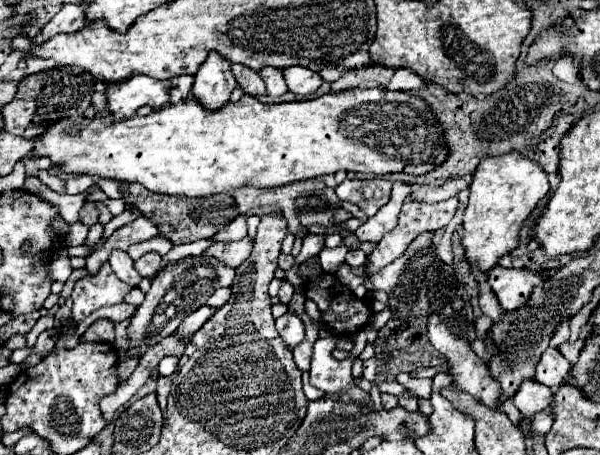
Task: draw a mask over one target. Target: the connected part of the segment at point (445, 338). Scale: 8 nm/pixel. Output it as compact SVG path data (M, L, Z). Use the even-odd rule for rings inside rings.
M431 314L429 316L429 324L427 324L427 336L429 336L429 342L435 346L435 350L439 350L441 354L445 354L449 366L451 366L451 376L453 376L453 382L457 384L457 388L461 392L467 392L471 394L473 398L477 398L481 404L485 404L487 408L495 410L497 404L499 404L499 398L501 398L501 384L491 376L487 364L483 364L477 354L469 348L467 340L461 340L459 336L451 336L451 332L441 324L441 320Z

